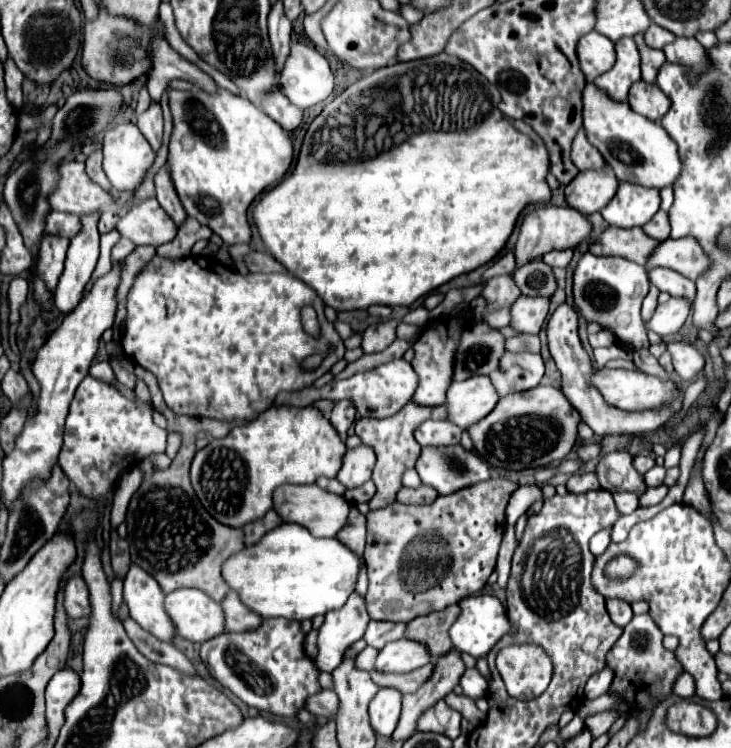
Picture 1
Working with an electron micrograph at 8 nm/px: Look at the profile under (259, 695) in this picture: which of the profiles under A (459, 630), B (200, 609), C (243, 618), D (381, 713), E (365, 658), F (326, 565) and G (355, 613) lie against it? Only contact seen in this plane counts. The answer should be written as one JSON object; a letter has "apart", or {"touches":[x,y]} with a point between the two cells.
{"A":"apart","B":{"touches":[212,637]},"C":{"touches":[244,631]},"D":"apart","E":"apart","F":{"touches":[282,617]},"G":{"touches":[316,665]}}

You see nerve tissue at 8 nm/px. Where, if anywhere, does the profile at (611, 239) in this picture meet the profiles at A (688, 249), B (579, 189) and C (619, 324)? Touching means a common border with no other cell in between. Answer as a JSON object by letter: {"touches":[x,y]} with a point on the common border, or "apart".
{"A":{"touches":[650,254]},"B":"apart","C":{"touches":[616,256]}}

